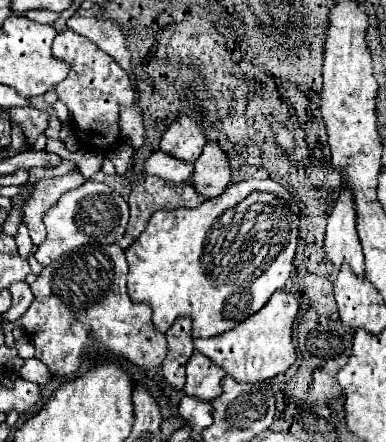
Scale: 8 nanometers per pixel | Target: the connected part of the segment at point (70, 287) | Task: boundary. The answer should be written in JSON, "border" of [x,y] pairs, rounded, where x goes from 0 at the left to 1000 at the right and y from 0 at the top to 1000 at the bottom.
{"border":[[[303,550],[210,554],[194,568],[179,568],[148,581],[137,600],[111,604],[96,636],[80,640],[91,681],[44,731],[85,771],[91,794],[96,794],[91,808],[122,826],[132,848],[158,853],[158,857],[189,857],[210,848],[225,826],[231,790],[282,790],[293,803],[324,808],[329,817],[370,835],[417,826],[417,817],[433,803],[433,767],[422,753],[407,753],[407,744],[396,744],[396,731],[391,731],[396,704],[386,699],[386,690],[350,686],[334,676],[324,627],[329,627],[329,586],[324,586],[324,568]]]}

